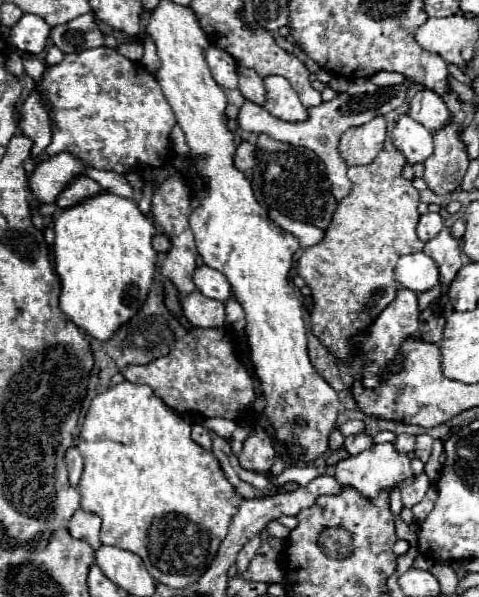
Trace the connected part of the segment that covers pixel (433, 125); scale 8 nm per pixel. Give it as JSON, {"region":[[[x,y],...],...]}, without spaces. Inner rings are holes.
{"region":[[[419,90],[411,100],[409,100],[409,112],[407,112],[413,120],[421,122],[427,130],[435,132],[443,126],[449,124],[449,108],[443,102],[443,98],[433,92],[433,90]]]}

